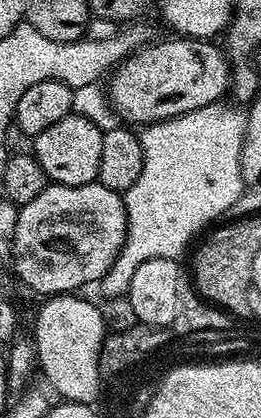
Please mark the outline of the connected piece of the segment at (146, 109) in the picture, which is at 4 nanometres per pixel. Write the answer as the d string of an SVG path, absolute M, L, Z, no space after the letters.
M181 35L175 41L158 41L134 50L125 61L119 61L109 78L108 100L115 113L126 123L139 121L139 126L151 125L154 121L167 121L173 117L184 115L188 111L196 111L205 105L221 102L227 96L230 87L230 62L223 50L214 46L210 39L195 39Z

